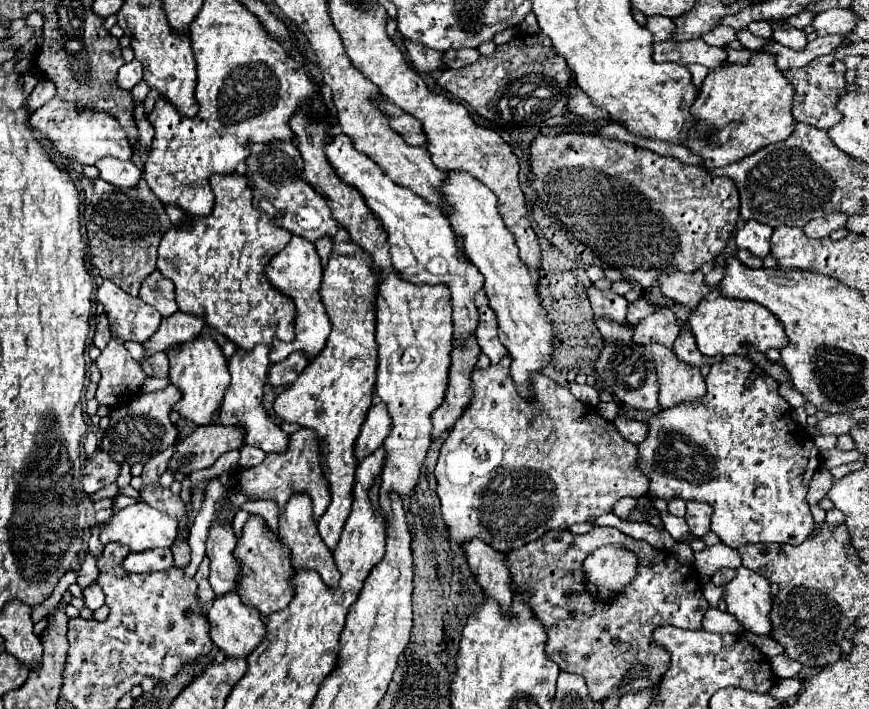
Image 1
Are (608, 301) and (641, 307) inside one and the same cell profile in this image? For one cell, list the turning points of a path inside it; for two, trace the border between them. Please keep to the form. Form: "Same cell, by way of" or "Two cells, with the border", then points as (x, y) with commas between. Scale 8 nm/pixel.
Two cells, with the border (627, 325), (625, 317), (628, 311), (628, 303)

